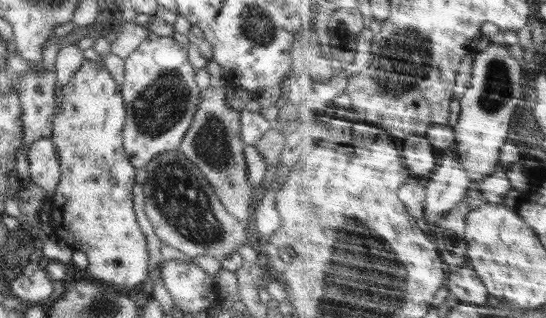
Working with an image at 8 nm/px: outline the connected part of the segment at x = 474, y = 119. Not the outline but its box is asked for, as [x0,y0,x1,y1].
[455,44,529,184]

